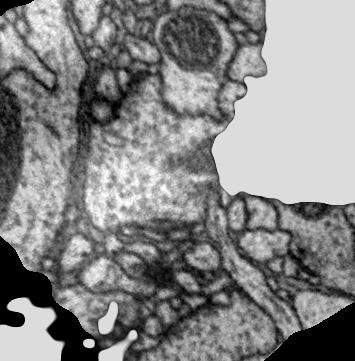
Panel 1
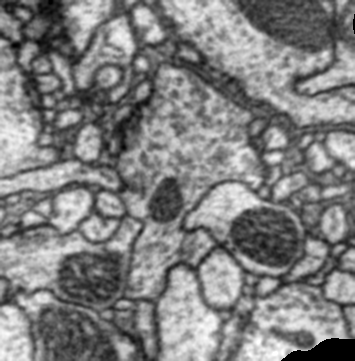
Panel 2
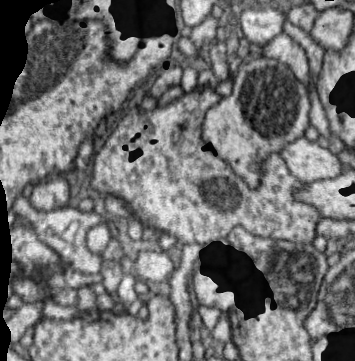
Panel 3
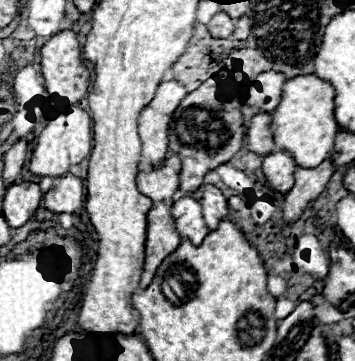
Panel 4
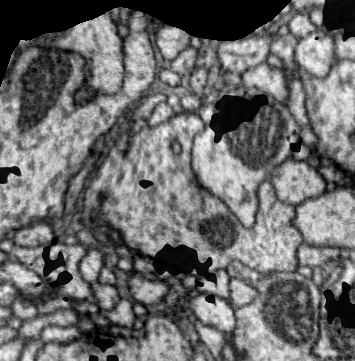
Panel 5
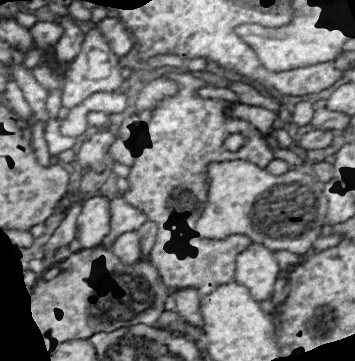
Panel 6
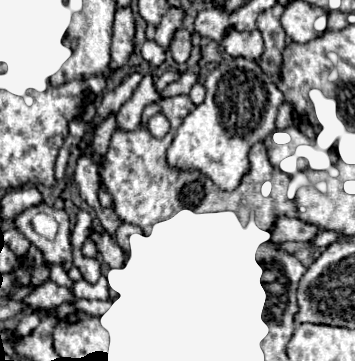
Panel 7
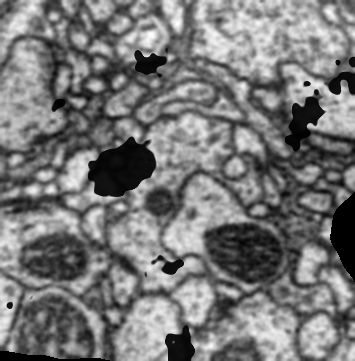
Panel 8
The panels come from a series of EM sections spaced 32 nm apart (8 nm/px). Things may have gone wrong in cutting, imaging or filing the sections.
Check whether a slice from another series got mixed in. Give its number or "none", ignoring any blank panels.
4

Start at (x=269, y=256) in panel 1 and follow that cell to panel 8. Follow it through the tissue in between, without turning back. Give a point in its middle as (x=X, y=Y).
(x=78, y=168)

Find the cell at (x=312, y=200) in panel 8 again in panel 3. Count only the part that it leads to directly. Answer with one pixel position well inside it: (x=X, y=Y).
(x=218, y=53)

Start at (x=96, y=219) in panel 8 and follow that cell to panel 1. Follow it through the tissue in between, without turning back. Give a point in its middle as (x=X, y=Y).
(x=262, y=214)

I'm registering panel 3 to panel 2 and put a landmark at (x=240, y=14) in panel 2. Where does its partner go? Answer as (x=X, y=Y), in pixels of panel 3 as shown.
(x=44, y=99)

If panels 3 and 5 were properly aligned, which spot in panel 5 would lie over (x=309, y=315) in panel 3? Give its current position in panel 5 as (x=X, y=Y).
(x=312, y=343)

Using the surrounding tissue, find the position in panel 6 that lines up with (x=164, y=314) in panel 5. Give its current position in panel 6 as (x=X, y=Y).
(x=72, y=180)

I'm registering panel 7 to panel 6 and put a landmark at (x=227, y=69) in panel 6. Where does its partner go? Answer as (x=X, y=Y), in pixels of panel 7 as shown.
(x=88, y=106)

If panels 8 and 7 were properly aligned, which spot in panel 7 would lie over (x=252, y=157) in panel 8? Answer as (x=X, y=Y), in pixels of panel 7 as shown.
(x=144, y=110)

